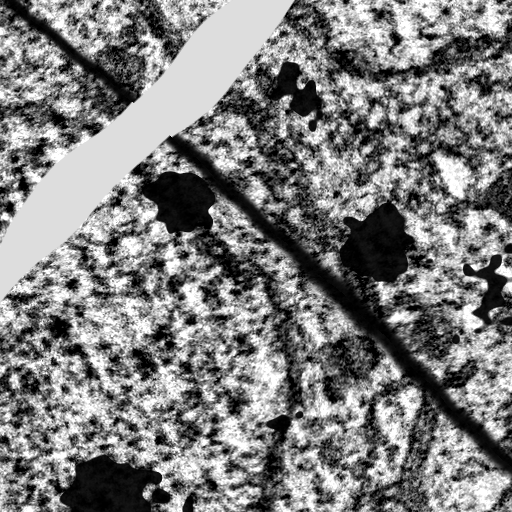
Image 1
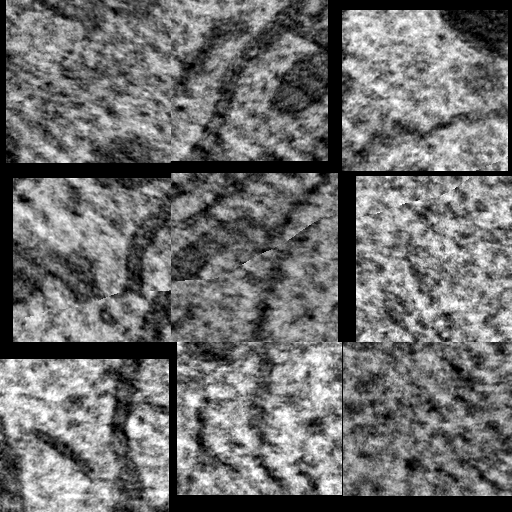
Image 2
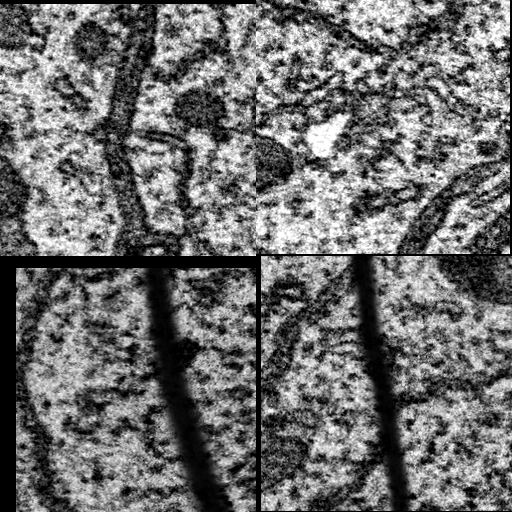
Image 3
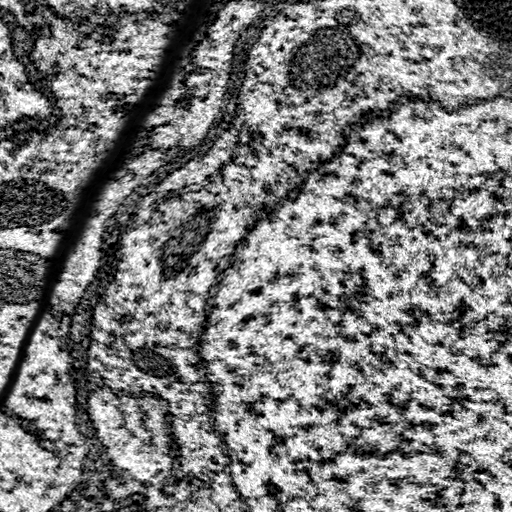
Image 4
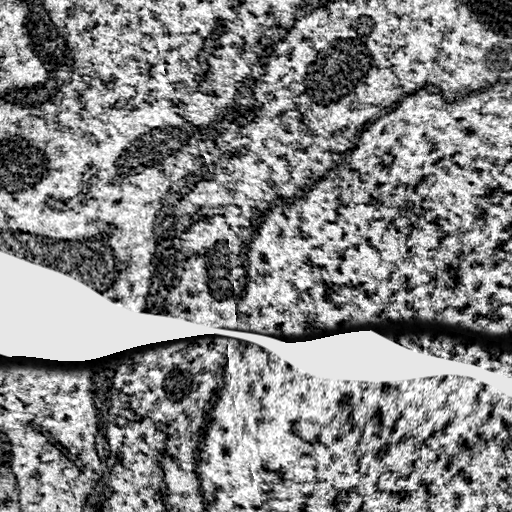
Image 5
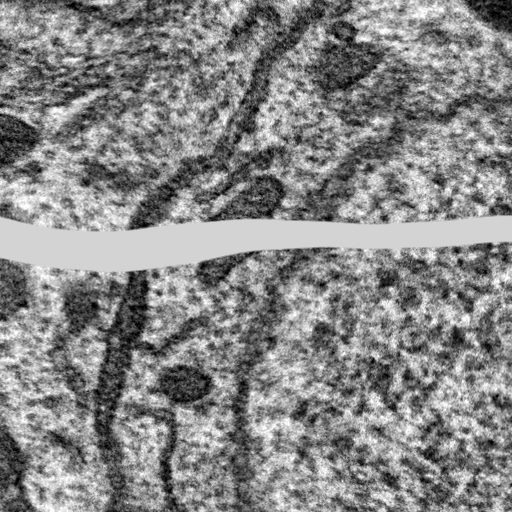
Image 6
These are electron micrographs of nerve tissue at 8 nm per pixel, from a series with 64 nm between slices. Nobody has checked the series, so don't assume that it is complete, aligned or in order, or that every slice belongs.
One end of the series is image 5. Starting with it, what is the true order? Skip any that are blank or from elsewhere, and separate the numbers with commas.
5, 4, 2, 6, 3, 1

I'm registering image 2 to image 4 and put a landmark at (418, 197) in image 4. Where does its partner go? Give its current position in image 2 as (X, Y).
(444, 210)

